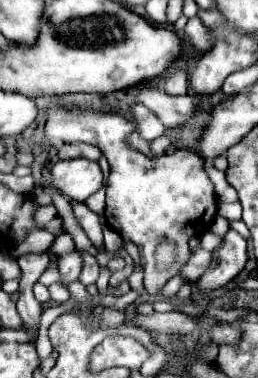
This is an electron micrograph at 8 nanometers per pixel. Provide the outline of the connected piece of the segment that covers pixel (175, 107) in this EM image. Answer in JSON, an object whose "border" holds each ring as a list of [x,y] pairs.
{"border":[[[138,86],[136,90],[140,90],[140,102],[148,106],[168,130],[182,128],[198,112],[192,96],[170,96],[152,86]]]}

